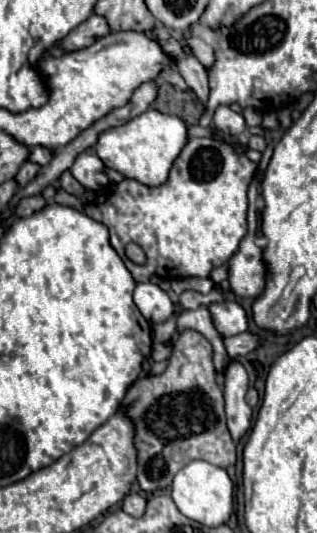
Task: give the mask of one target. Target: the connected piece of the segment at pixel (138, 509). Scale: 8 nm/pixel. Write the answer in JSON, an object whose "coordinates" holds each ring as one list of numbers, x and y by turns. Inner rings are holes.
{"coordinates":[[129,493,125,499,123,499,123,511,133,515,133,517,141,517,145,513,145,497,139,495,139,493]]}

